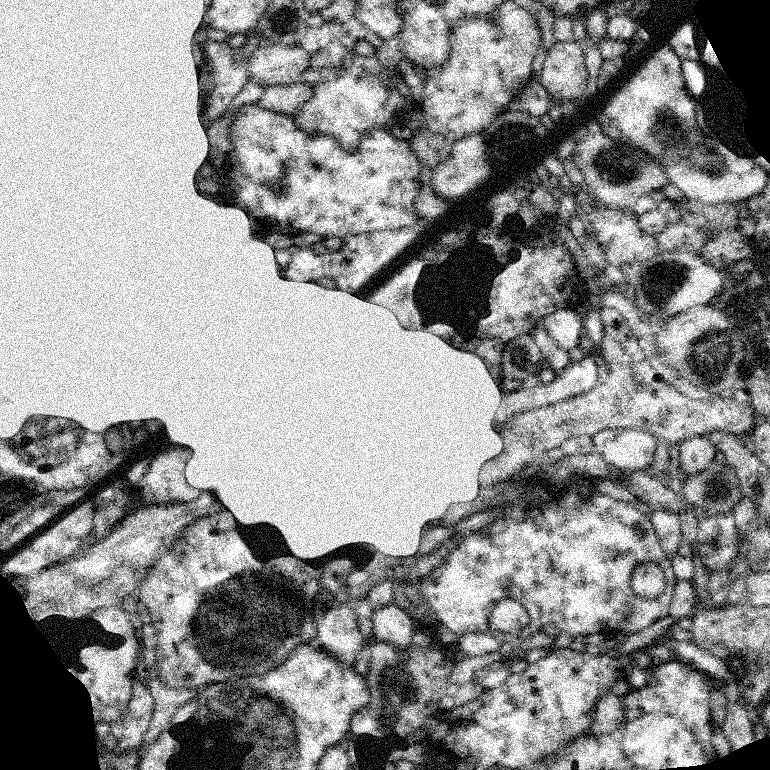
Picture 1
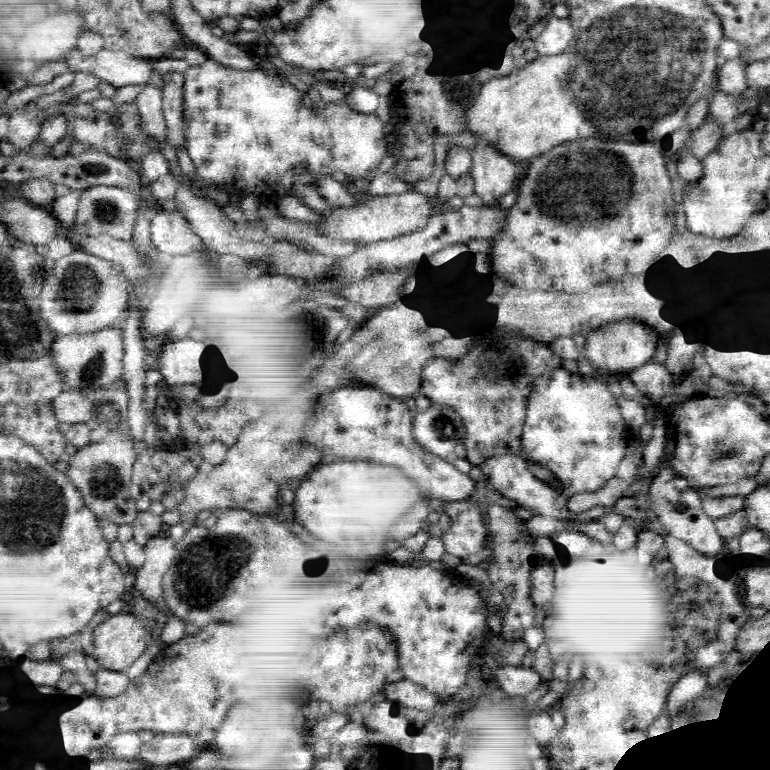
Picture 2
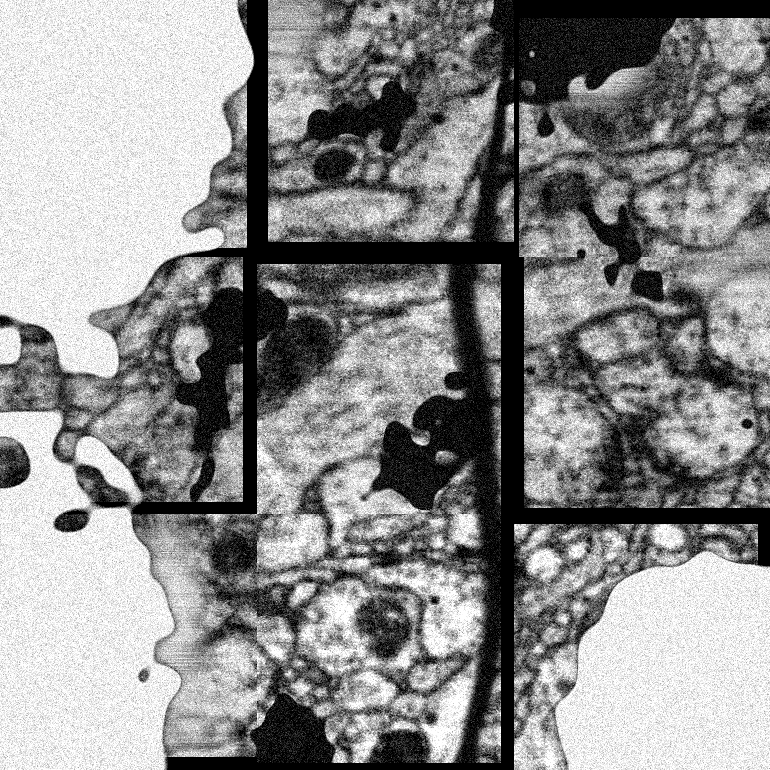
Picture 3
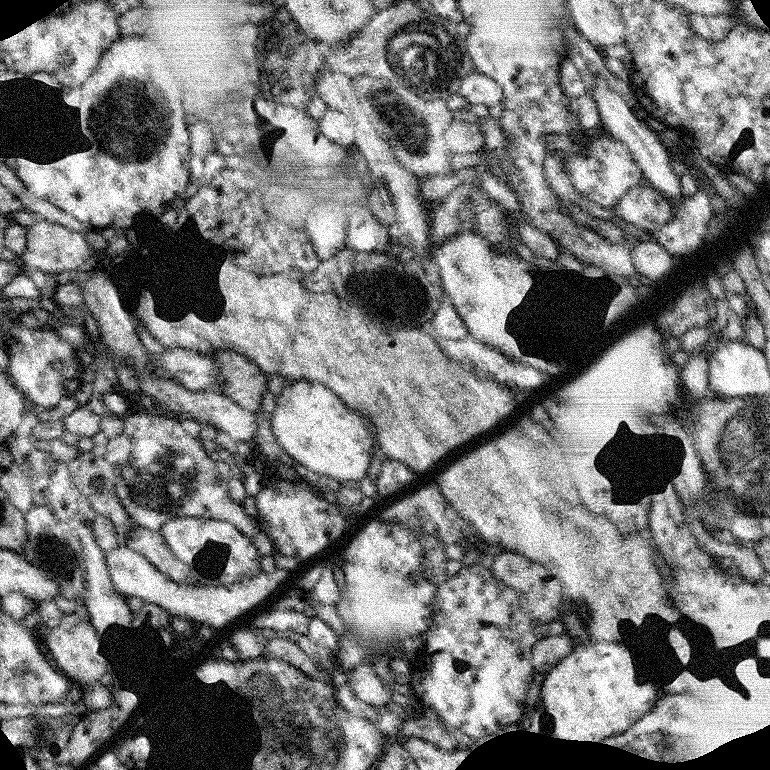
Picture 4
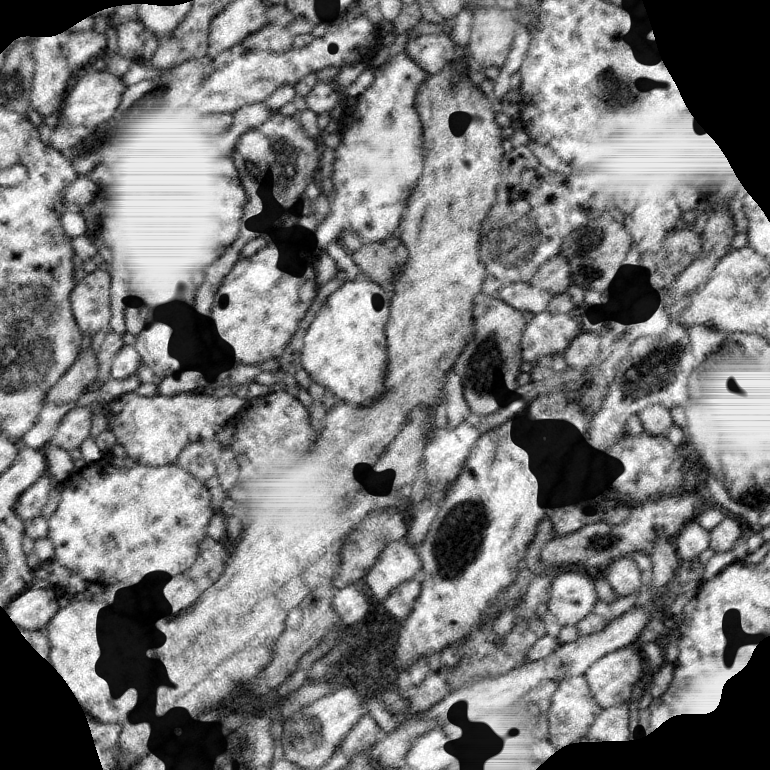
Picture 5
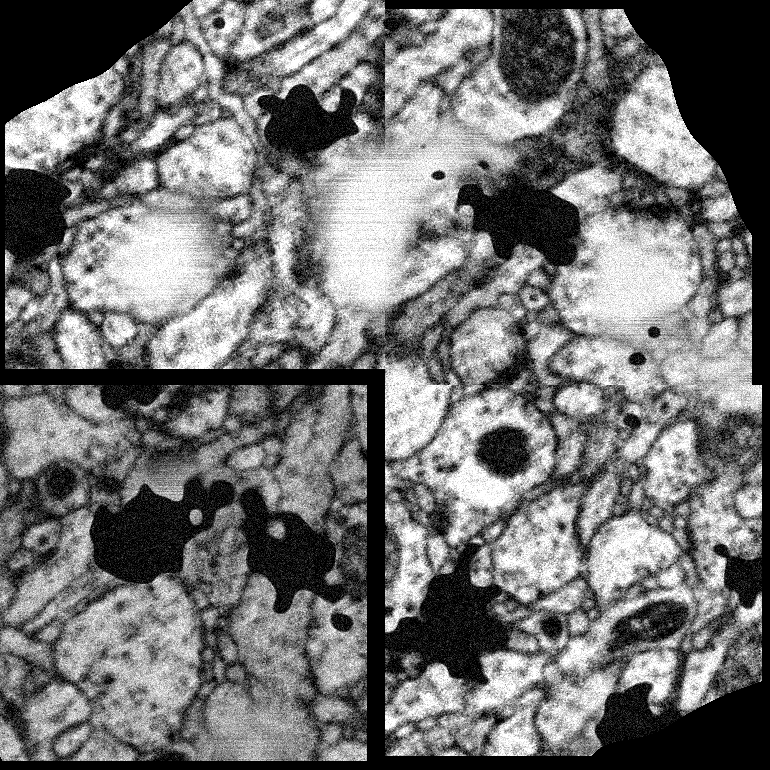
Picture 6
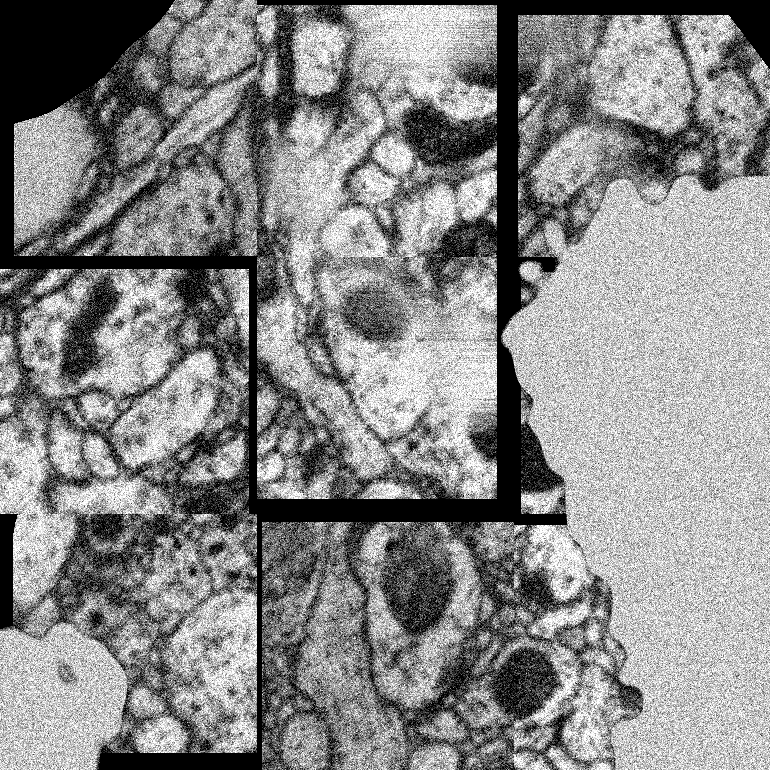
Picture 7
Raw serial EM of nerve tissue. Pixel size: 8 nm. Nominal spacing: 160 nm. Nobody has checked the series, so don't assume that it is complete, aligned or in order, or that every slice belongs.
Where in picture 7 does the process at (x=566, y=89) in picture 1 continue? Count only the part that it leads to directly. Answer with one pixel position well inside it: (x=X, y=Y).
(x=306, y=748)

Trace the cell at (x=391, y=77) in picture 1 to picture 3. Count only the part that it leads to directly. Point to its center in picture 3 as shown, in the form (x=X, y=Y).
(x=354, y=624)

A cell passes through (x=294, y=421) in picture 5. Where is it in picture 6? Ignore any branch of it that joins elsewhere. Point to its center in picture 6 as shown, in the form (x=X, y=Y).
(x=490, y=347)

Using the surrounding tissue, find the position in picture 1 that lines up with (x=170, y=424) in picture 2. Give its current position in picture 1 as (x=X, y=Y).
(x=562, y=262)

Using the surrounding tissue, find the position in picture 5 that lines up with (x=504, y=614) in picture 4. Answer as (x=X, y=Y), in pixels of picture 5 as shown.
(x=164, y=541)

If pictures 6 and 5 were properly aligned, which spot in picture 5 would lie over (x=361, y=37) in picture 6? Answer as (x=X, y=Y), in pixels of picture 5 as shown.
(x=438, y=714)

